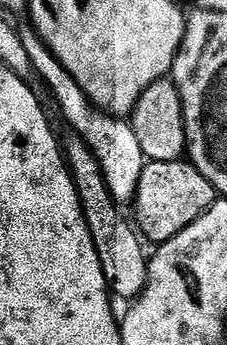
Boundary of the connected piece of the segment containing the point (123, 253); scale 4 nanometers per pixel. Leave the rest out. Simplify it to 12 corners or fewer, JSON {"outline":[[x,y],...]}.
{"outline":[[76,134],[64,154],[109,290],[135,300],[148,255]]}

